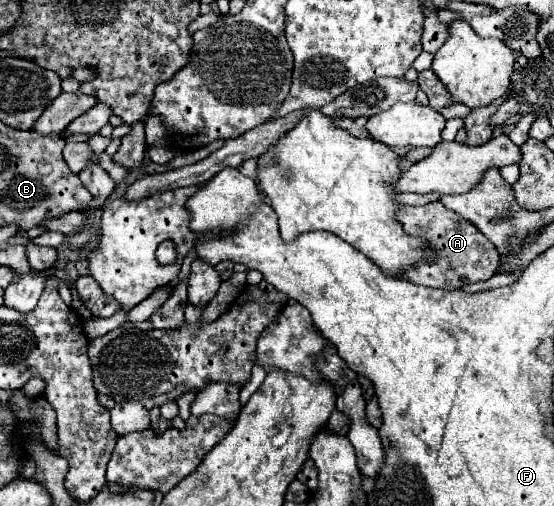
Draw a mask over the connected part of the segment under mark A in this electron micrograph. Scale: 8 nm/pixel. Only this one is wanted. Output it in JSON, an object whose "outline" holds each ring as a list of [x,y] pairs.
{"outline":[[[431,202],[425,206],[401,206],[395,212],[395,218],[403,224],[403,230],[411,236],[423,238],[433,252],[431,260],[419,260],[405,268],[403,278],[413,284],[423,284],[429,288],[443,288],[443,290],[457,290],[469,282],[487,280],[499,268],[499,252],[493,242],[489,242],[471,222],[455,216],[439,202]]]}

